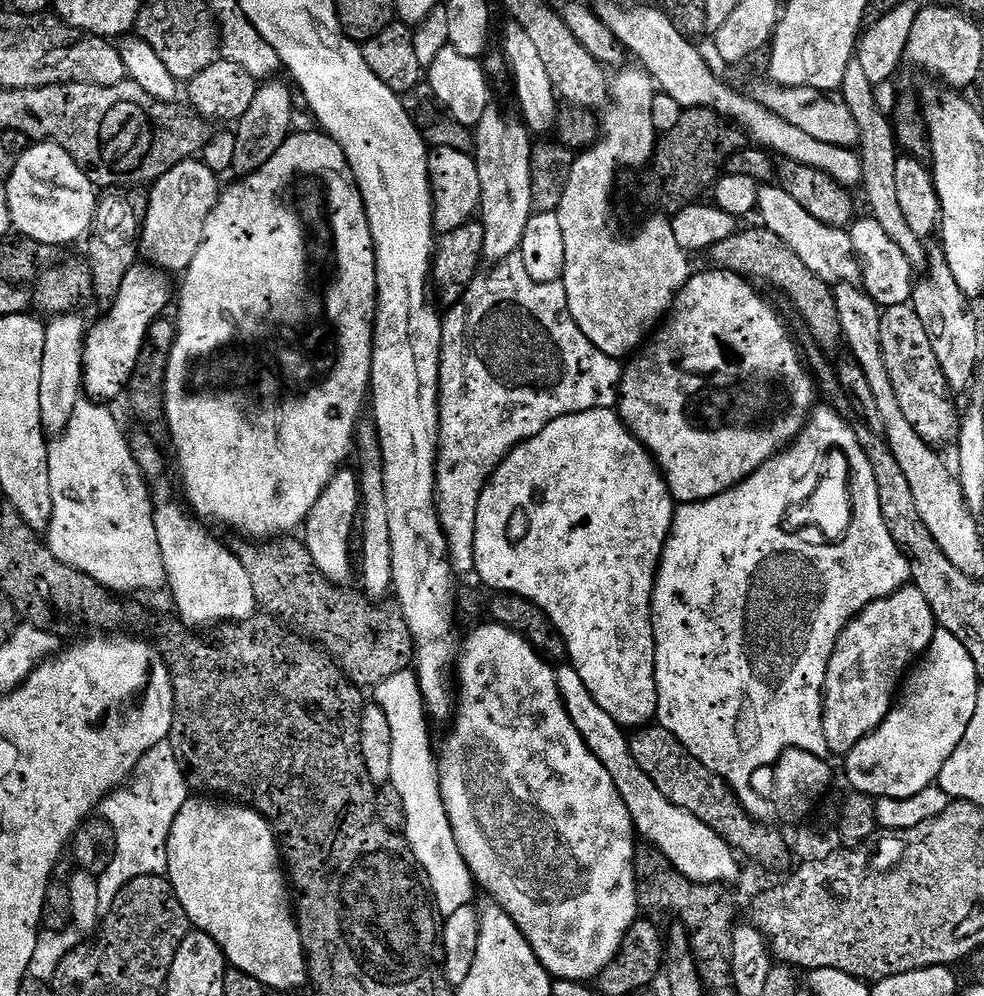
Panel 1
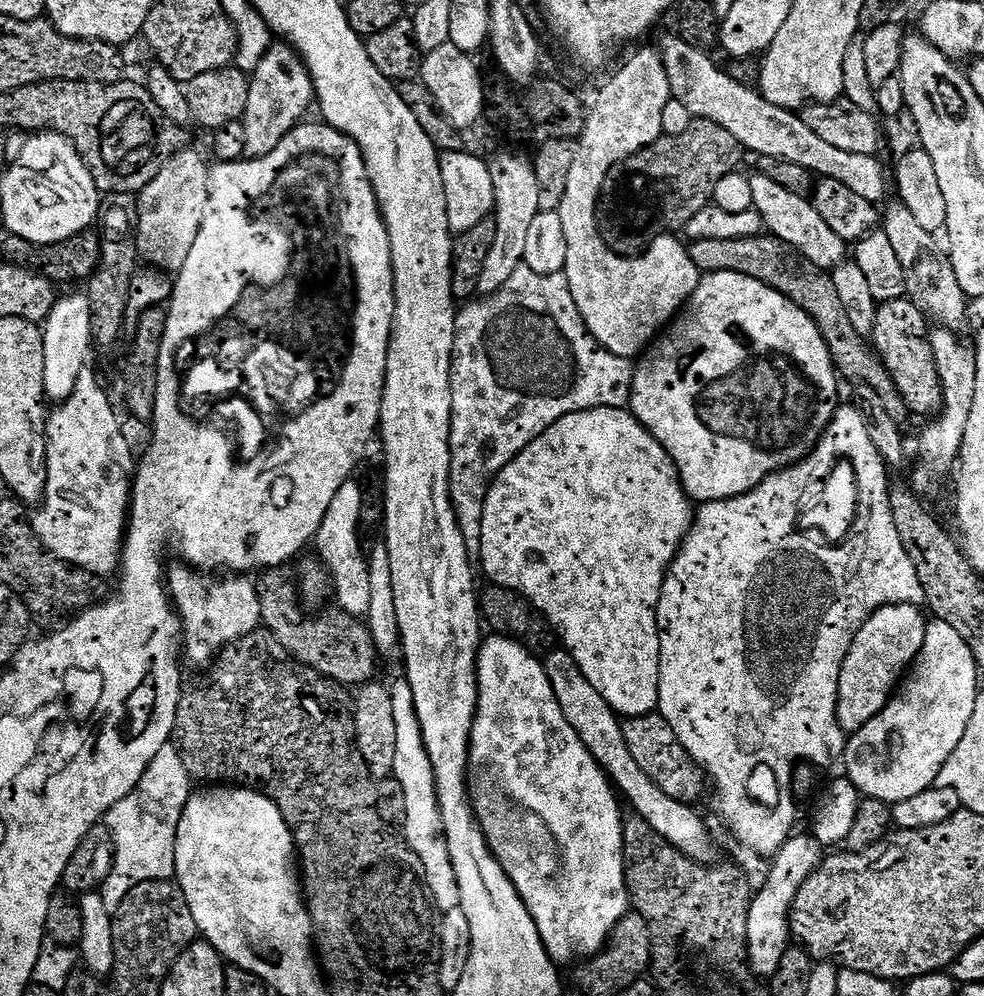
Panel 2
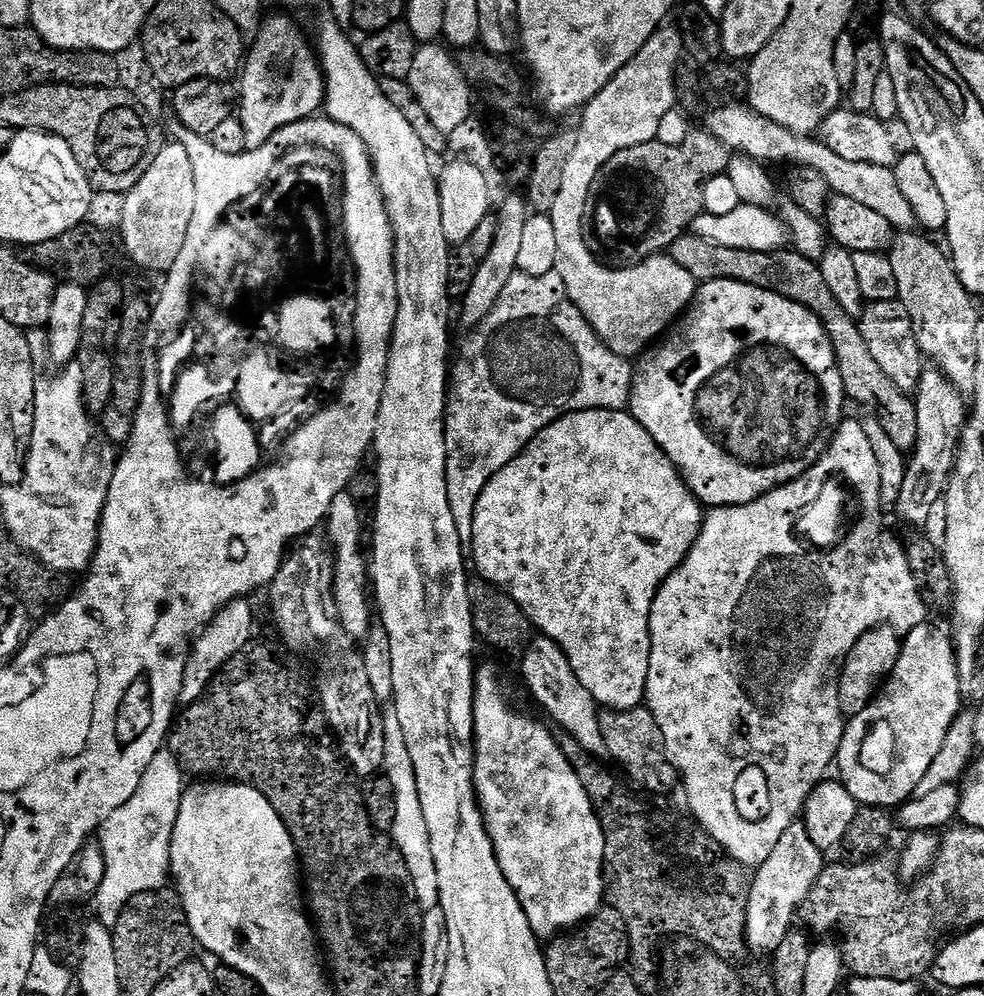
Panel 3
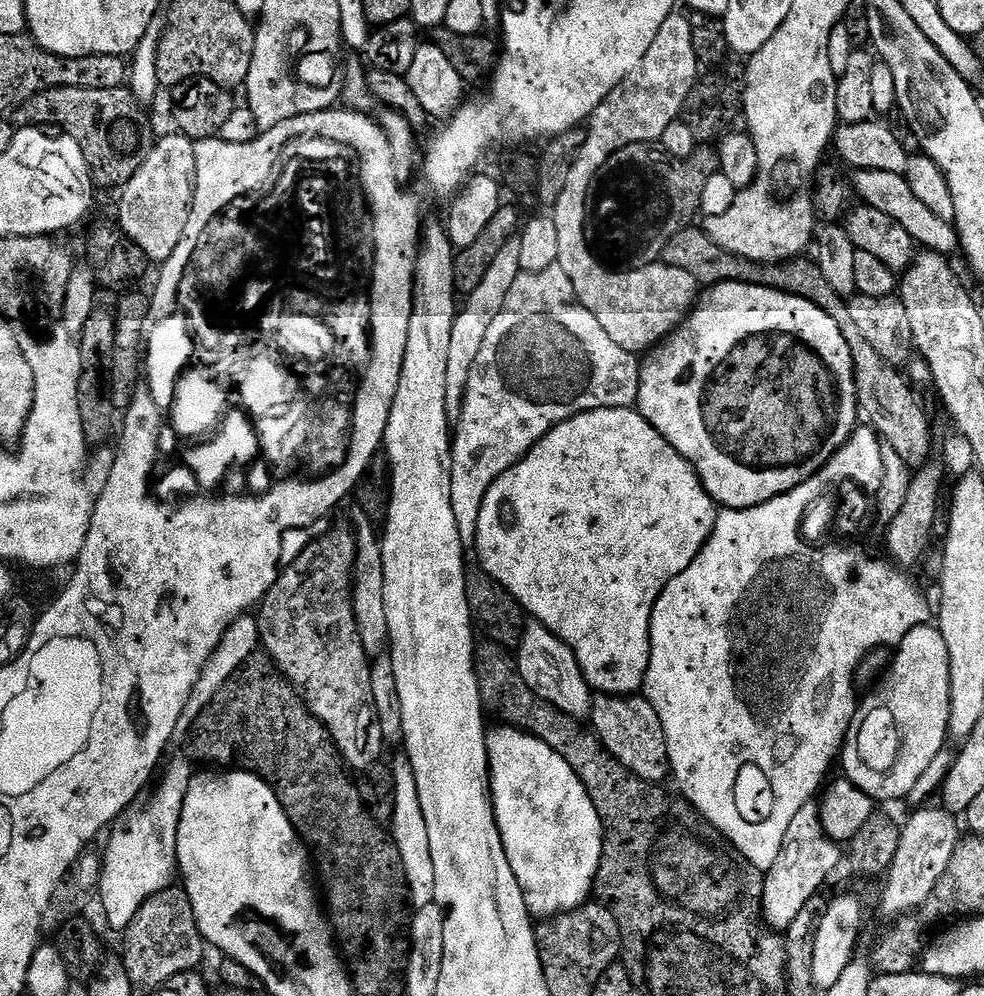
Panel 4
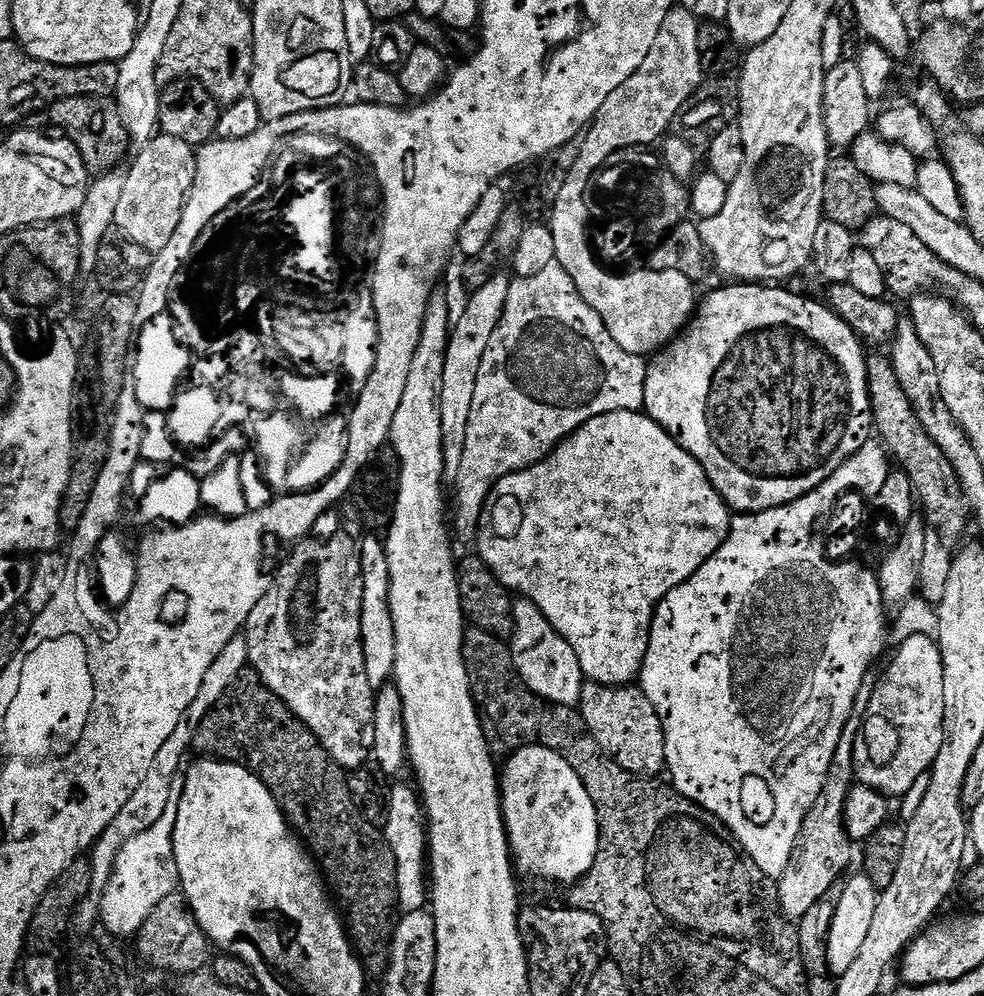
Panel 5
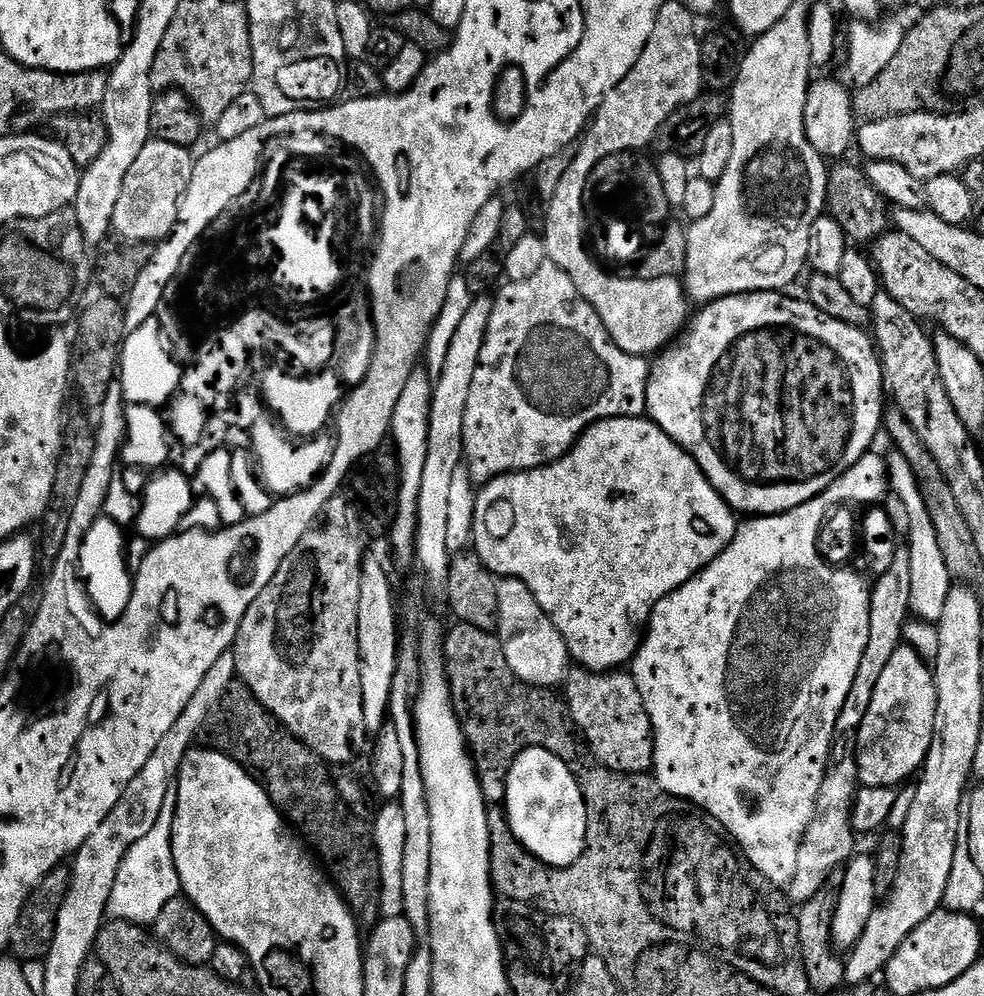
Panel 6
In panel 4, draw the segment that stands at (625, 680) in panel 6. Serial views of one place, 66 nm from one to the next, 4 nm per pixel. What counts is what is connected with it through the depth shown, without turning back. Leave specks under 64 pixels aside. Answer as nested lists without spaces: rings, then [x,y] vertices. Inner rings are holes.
[[[600,694],[592,701],[591,731],[604,744],[604,748],[622,766],[626,766],[638,778],[653,782],[669,779],[668,747],[658,710],[643,695],[609,696]]]

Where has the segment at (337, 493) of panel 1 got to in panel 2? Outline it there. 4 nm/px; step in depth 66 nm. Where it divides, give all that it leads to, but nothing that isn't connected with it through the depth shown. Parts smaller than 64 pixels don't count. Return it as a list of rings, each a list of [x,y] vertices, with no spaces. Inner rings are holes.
[[[340,484],[338,494],[334,494],[334,502],[320,523],[320,529],[314,537],[314,548],[320,551],[328,572],[332,575],[334,600],[339,611],[351,609],[353,614],[361,618],[367,617],[370,610],[370,570],[368,569],[369,557],[366,548],[360,545],[360,515],[364,512],[364,496],[356,484]]]

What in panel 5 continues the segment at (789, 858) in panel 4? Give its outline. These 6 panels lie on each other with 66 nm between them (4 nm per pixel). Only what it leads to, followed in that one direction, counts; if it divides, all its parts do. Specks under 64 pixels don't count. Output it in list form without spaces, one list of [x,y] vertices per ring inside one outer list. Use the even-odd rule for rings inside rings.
[[[870,674],[862,682],[852,707],[852,716],[842,730],[842,738],[838,742],[838,750],[834,750],[834,758],[830,762],[830,770],[826,774],[826,782],[822,782],[822,794],[814,806],[807,812],[803,820],[800,839],[797,848],[791,855],[790,865],[778,878],[777,888],[780,896],[781,909],[790,916],[801,916],[810,910],[814,903],[825,899],[832,886],[841,879],[840,874],[849,866],[852,860],[853,841],[844,827],[844,808],[856,775],[854,750],[856,737],[860,734],[860,727],[864,725],[864,713],[870,706],[870,698],[874,694],[878,680]]]

